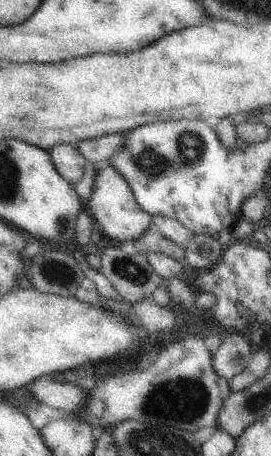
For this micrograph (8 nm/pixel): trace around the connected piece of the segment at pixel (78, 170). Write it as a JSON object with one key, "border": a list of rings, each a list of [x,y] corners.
{"border":[[[59,144],[50,150],[53,165],[63,179],[75,185],[82,180],[86,170],[86,157],[71,144]]]}

